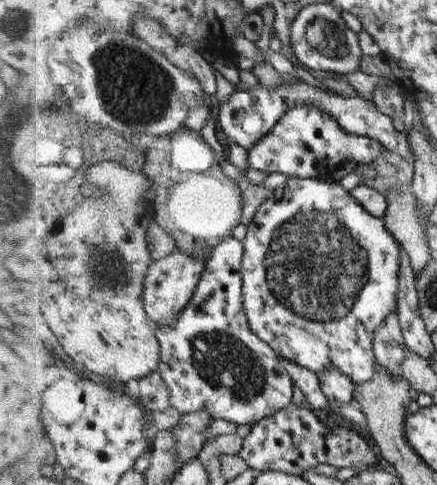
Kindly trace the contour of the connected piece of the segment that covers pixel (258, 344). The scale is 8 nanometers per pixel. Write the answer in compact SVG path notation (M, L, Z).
M229 237L215 247L209 258L207 271L198 284L197 292L191 304L175 317L171 325L159 325L153 322L162 343L162 364L159 370L169 384L173 407L184 414L191 412L209 412L215 419L225 419L238 424L256 425L259 421L275 415L291 402L293 380L279 362L279 353L263 340L250 323L250 315L245 306L244 241Z

